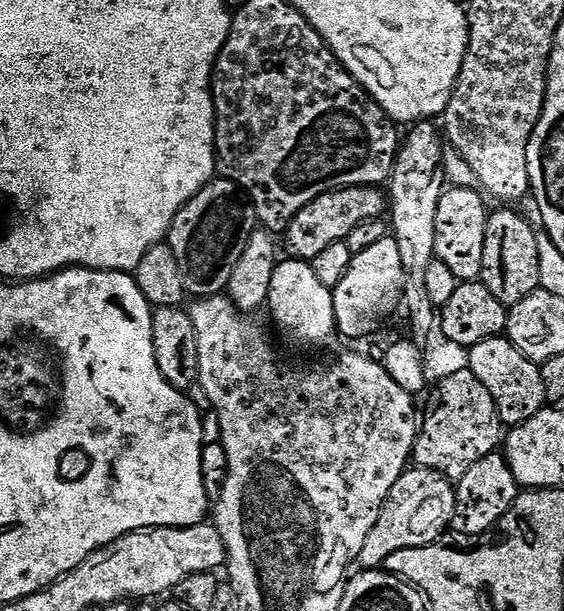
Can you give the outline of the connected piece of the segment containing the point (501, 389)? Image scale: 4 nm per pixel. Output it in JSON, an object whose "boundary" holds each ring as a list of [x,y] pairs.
{"boundary":[[[508,337],[488,338],[479,344],[468,347],[469,370],[477,377],[479,384],[491,392],[491,400],[495,400],[497,411],[502,423],[506,427],[512,428],[531,420],[547,406],[547,395],[541,366],[532,362],[515,344],[509,341]]]}

